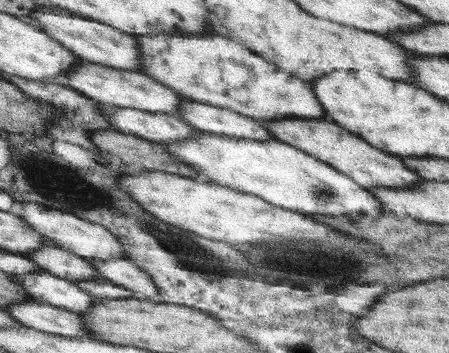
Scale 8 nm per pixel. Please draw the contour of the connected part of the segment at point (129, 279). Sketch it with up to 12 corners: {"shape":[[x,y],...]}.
{"shape":[[93,258],[100,280],[157,298],[157,285],[128,258]]}

